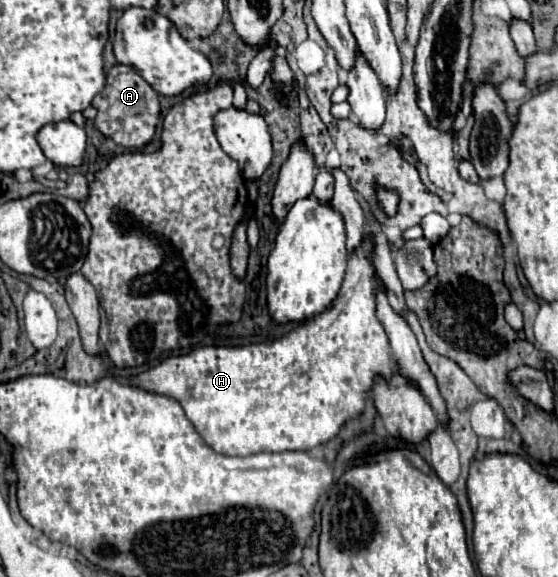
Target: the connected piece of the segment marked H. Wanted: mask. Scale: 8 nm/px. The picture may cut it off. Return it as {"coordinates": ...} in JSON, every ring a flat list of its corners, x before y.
{"coordinates":[[364,233,360,247,348,253,346,279,332,307,298,325,282,339,246,347,198,347,186,355,164,359,158,367,134,377,132,383,146,391,174,397,206,445,222,455,306,451,328,443,350,419,364,413,374,379,392,379,396,367,390,357,388,335,376,317,376,293,384,283,376,273,372,255,374,243]]}

